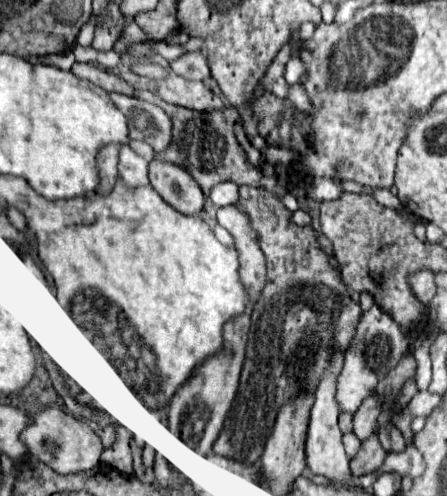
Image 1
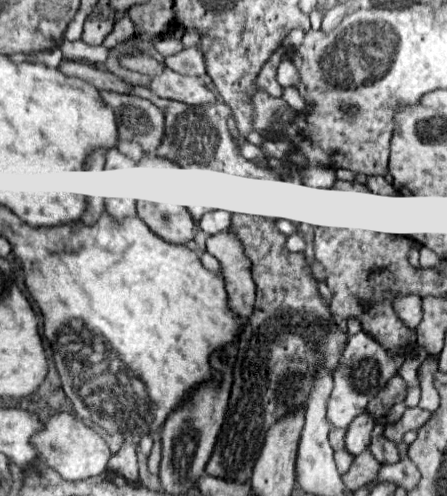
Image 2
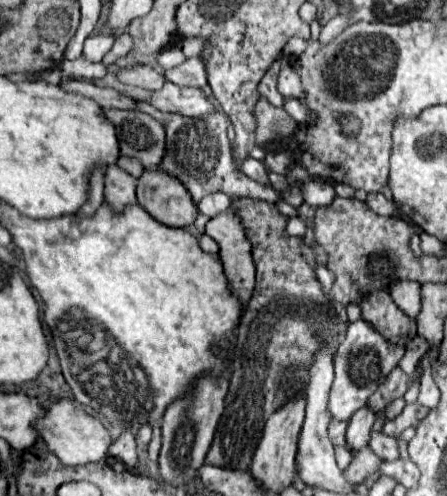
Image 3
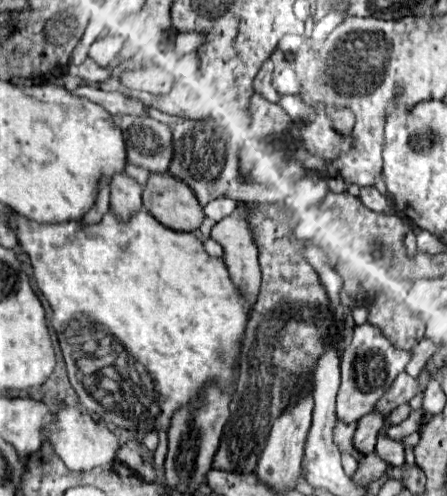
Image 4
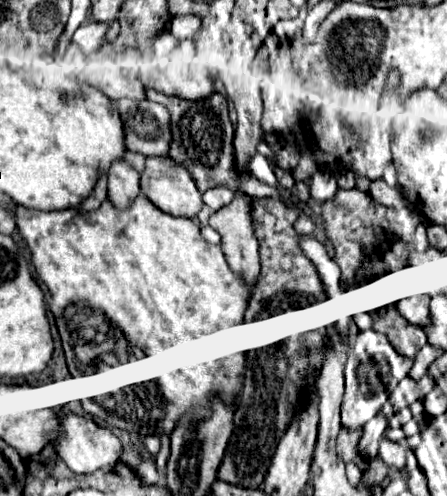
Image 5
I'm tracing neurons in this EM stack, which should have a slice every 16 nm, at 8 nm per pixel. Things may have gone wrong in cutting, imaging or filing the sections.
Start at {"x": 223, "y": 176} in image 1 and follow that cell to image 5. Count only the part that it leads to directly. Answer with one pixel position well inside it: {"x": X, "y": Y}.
{"x": 202, "y": 141}

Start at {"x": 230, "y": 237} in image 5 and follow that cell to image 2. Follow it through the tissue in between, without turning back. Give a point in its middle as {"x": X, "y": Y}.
{"x": 237, "y": 274}

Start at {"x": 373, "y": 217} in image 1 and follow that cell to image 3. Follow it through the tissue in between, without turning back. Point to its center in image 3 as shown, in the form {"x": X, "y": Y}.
{"x": 360, "y": 244}

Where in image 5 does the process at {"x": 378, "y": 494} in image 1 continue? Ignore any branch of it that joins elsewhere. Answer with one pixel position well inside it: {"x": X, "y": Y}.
{"x": 391, "y": 493}

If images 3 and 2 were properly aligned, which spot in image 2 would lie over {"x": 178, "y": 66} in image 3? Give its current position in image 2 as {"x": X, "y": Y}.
{"x": 178, "y": 55}

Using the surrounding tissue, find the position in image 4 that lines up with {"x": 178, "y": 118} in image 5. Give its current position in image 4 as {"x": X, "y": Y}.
{"x": 181, "y": 137}

